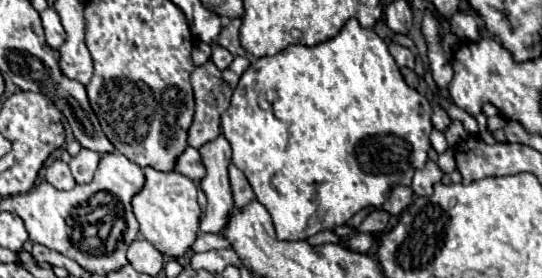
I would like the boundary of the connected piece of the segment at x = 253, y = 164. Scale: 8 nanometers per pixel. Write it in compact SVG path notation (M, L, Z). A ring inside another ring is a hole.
M350 19L350 21L342 27L342 31L340 31L336 37L332 37L330 41L318 43L318 45L314 45L314 47L306 47L306 45L290 45L290 47L286 47L284 51L280 51L278 55L256 59L256 61L244 71L244 75L240 77L240 83L238 83L238 87L234 89L234 95L232 95L230 107L228 107L228 111L222 115L222 125L220 125L220 127L222 127L222 135L228 139L230 147L232 147L232 163L234 163L234 165L246 175L246 179L250 181L250 185L252 185L252 189L254 189L254 193L256 193L256 199L268 209L268 213L270 213L270 217L272 217L272 221L274 221L274 227L276 227L276 235L278 235L278 239L284 239L284 241L292 241L292 239L294 239L294 241L296 241L296 239L308 239L308 237L312 237L312 235L316 235L316 233L320 233L320 231L334 231L336 227L348 223L348 221L352 219L352 215L358 213L360 209L364 209L364 207L380 207L380 205L386 201L386 197L388 197L388 193L392 191L392 187L398 187L398 185L410 185L410 183L412 183L412 175L414 175L414 171L420 169L420 167L424 167L424 163L426 163L426 159L428 159L428 151L430 151L430 133L432 133L432 121L430 121L430 115L432 115L432 107L430 107L428 99L422 97L416 89L412 89L412 87L404 81L404 77L402 77L402 73L400 73L400 69L398 69L394 57L388 53L386 43L374 33L374 29L364 29L364 27L360 27L360 23L358 23L356 19Z

